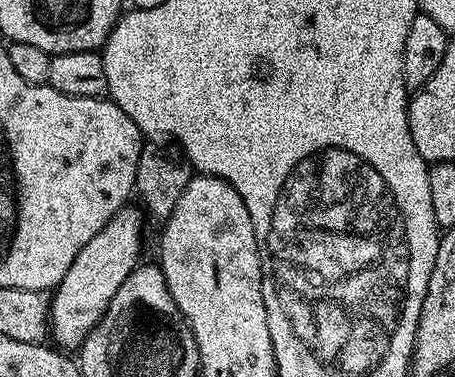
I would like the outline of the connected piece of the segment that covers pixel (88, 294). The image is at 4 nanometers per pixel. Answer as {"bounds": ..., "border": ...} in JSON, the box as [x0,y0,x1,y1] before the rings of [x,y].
{"bounds":[49,206,145,349],"border":[[[138,206],[122,207],[108,223],[73,257],[73,265],[69,265],[69,273],[61,277],[58,287],[51,295],[51,317],[49,335],[54,346],[59,349],[78,349],[82,347],[85,337],[101,321],[105,309],[109,309],[109,301],[113,301],[117,289],[129,277],[129,273],[140,266],[139,250],[143,247],[143,223],[145,215]]]}

